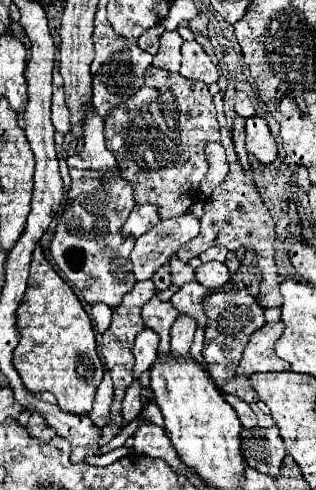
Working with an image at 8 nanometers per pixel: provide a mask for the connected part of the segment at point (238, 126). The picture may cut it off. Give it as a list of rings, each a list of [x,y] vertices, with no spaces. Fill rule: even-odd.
[[[236,117],[232,127],[232,139],[234,142],[234,149],[237,150],[237,156],[239,156],[239,162],[245,170],[249,170],[249,154],[245,148],[245,127],[244,120],[240,117]]]

